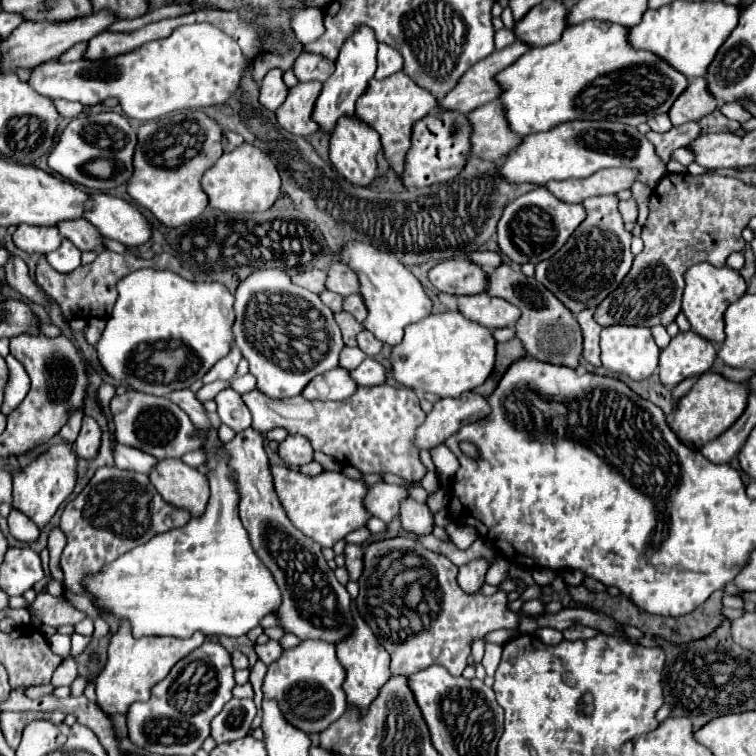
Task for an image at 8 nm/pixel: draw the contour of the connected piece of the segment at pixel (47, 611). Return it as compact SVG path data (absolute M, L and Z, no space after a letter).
M40 594L28 608L30 622L40 622L42 626L62 626L62 624L76 624L84 618L82 612L78 612L66 598L52 598L50 594Z

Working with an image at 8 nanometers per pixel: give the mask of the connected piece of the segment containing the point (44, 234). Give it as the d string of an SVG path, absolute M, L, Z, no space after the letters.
M18 226L14 232L14 244L28 254L48 254L62 244L62 236L54 226Z

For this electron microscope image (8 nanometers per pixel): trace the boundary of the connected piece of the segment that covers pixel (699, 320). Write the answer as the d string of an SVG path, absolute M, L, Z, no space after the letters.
M696 264L686 272L686 290L682 296L682 314L688 318L692 330L710 340L712 344L722 344L724 342L724 310L728 304L736 302L742 294L746 292L746 282L740 276L740 272L722 266L716 268L712 264Z

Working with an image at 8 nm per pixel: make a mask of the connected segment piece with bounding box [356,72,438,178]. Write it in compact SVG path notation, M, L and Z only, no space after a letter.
M404 72L388 76L386 80L372 80L370 88L366 90L366 96L362 96L362 100L358 100L358 108L356 108L358 120L368 124L370 128L374 128L380 134L384 158L390 164L390 168L396 172L398 178L402 178L402 174L404 174L406 152L410 148L410 134L412 134L414 122L424 118L426 114L430 114L436 106L438 106L438 100L434 100L434 96L430 96L430 92L422 92L422 88L418 88Z

